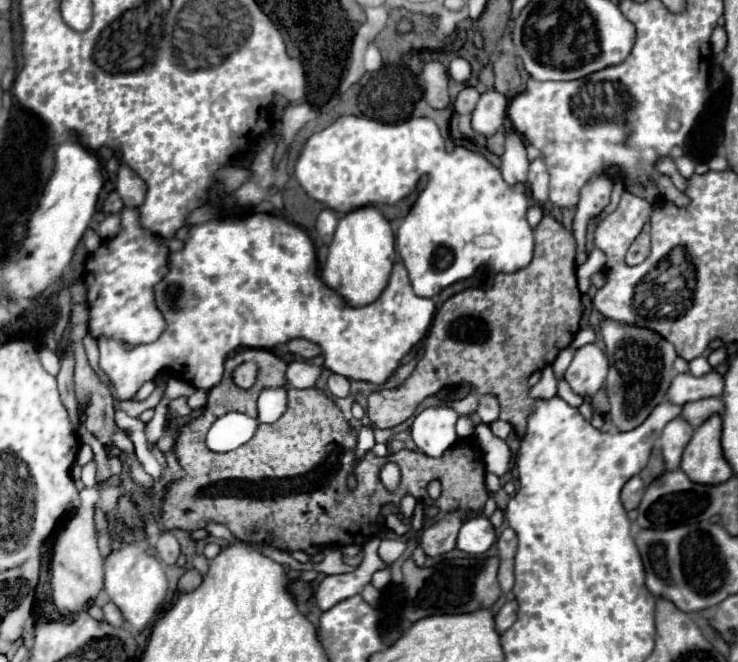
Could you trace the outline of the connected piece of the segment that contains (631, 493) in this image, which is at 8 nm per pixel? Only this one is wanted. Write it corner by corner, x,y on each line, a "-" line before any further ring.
639,475
631,477
631,479
625,483
625,487
621,489
623,507
625,507
627,511
637,509
637,507
639,507
639,501
641,501
641,497
643,497
643,491
645,491
645,485
643,485
641,477
639,477

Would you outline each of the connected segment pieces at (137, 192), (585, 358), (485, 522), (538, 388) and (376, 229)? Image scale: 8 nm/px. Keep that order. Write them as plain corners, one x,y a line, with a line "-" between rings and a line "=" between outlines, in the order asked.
121,165
119,175
117,175
117,193
121,195
125,205
139,207
145,199
147,185
143,183
143,179
139,179
135,171
131,171
127,165
=
589,343
575,351
575,357
565,371
565,379
571,385
573,393
581,397
591,397
601,391
607,377
607,369
607,355
601,351
599,345
=
473,517
461,527
459,537
457,537
457,549
469,555
481,555
495,543
495,539
497,535
489,519
=
546,366
541,370
541,379
534,385
530,393
533,398
549,399
557,394
558,383
554,377
552,366
=
373,205
355,209
339,219
335,237
329,245
329,257
321,271
321,279
339,293
349,307
373,303
389,283
395,261
395,237
389,221

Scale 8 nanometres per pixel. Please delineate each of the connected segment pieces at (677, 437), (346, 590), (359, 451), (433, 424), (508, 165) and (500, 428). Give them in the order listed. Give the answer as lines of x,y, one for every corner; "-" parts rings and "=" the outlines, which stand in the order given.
681,417
673,419
673,421
667,423
667,427
663,429
663,435
661,435
661,451
663,451
663,459
665,459
667,471
679,469
683,449
685,449
685,445
689,443
693,431
695,431
695,429
693,429
685,419
681,419
=
351,571
351,573
341,573
341,575
327,575
317,591
315,591
315,603
321,611
331,609
335,603
361,593
361,589
371,583
371,575
375,571
367,571
367,575
363,571
=
361,427
357,431
357,445
355,445
355,463
363,459
363,455
367,451
371,451
375,445
375,437
373,437
373,429
371,427
=
431,407
417,415
411,425
411,437
417,449
429,457
441,457
457,441
457,413
451,407
=
511,129
511,135
505,135
505,151
501,155
501,175
507,183
527,183
527,149
521,135
=
499,419
491,423
489,427
495,436
504,440
509,436
511,430
513,429
510,423
506,423
505,421

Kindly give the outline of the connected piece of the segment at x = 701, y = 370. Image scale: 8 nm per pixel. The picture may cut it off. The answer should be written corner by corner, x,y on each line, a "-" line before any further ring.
697,357
697,359
691,359
689,361
689,373
695,375
695,377
701,377
705,373
709,373
713,367
707,363
705,357

